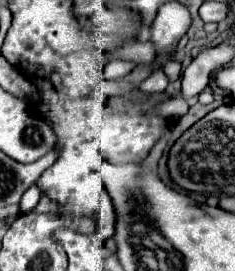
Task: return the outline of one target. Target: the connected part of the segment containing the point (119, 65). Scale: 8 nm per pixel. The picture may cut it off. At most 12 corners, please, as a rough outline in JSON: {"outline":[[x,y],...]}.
{"outline":[[113,60],[105,68],[105,78],[115,74],[129,74],[133,62]]}

